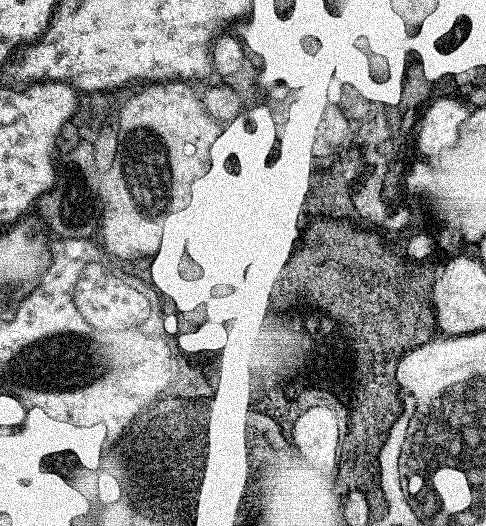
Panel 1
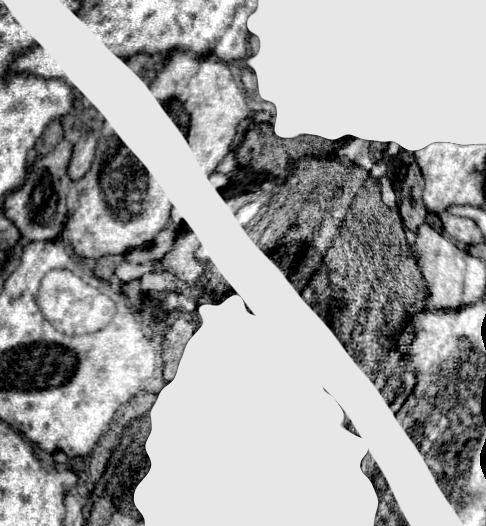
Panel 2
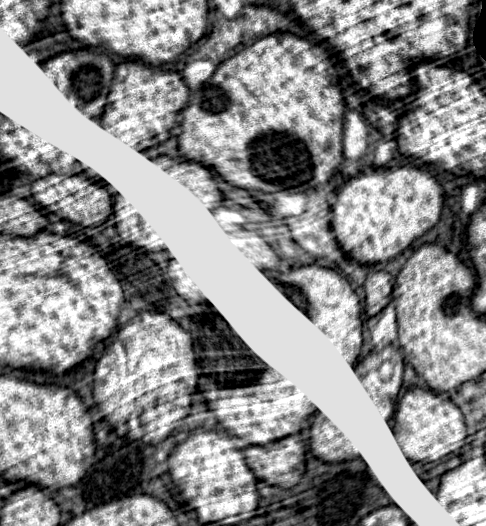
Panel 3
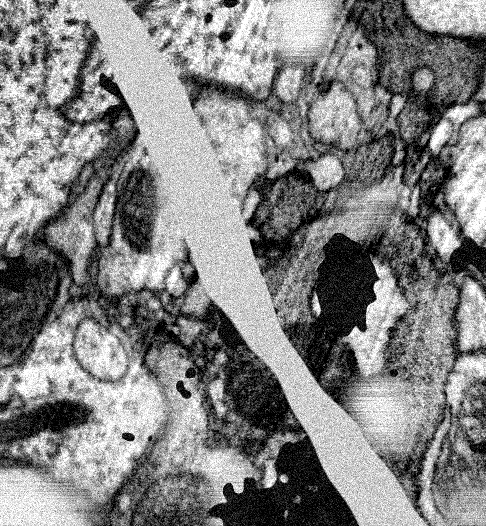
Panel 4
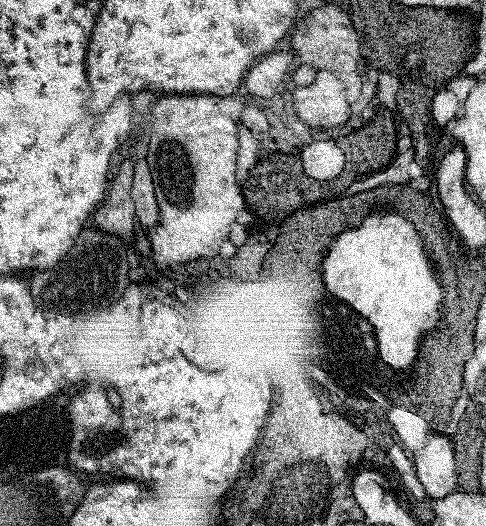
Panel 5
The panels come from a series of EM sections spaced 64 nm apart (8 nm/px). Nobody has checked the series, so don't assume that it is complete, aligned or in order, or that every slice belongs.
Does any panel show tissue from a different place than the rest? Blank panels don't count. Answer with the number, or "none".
3

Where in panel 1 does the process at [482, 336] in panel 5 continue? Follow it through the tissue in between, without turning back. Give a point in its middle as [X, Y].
[467, 299]

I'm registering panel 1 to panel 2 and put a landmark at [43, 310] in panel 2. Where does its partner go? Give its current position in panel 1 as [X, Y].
[76, 306]

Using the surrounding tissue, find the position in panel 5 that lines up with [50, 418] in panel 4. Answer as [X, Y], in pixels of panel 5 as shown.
[149, 424]

